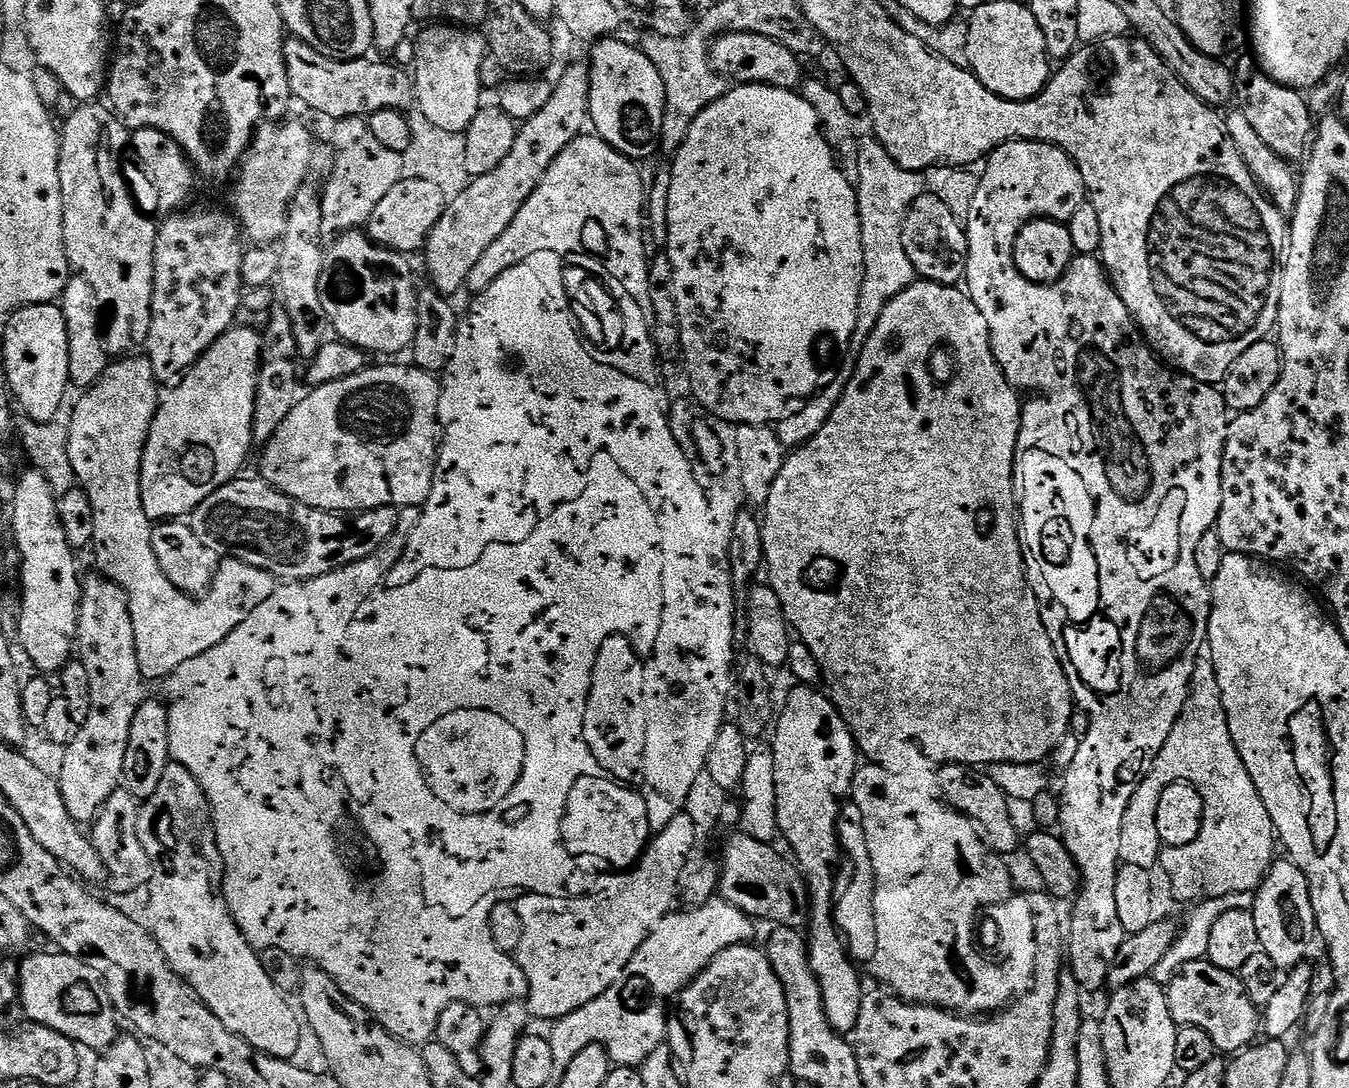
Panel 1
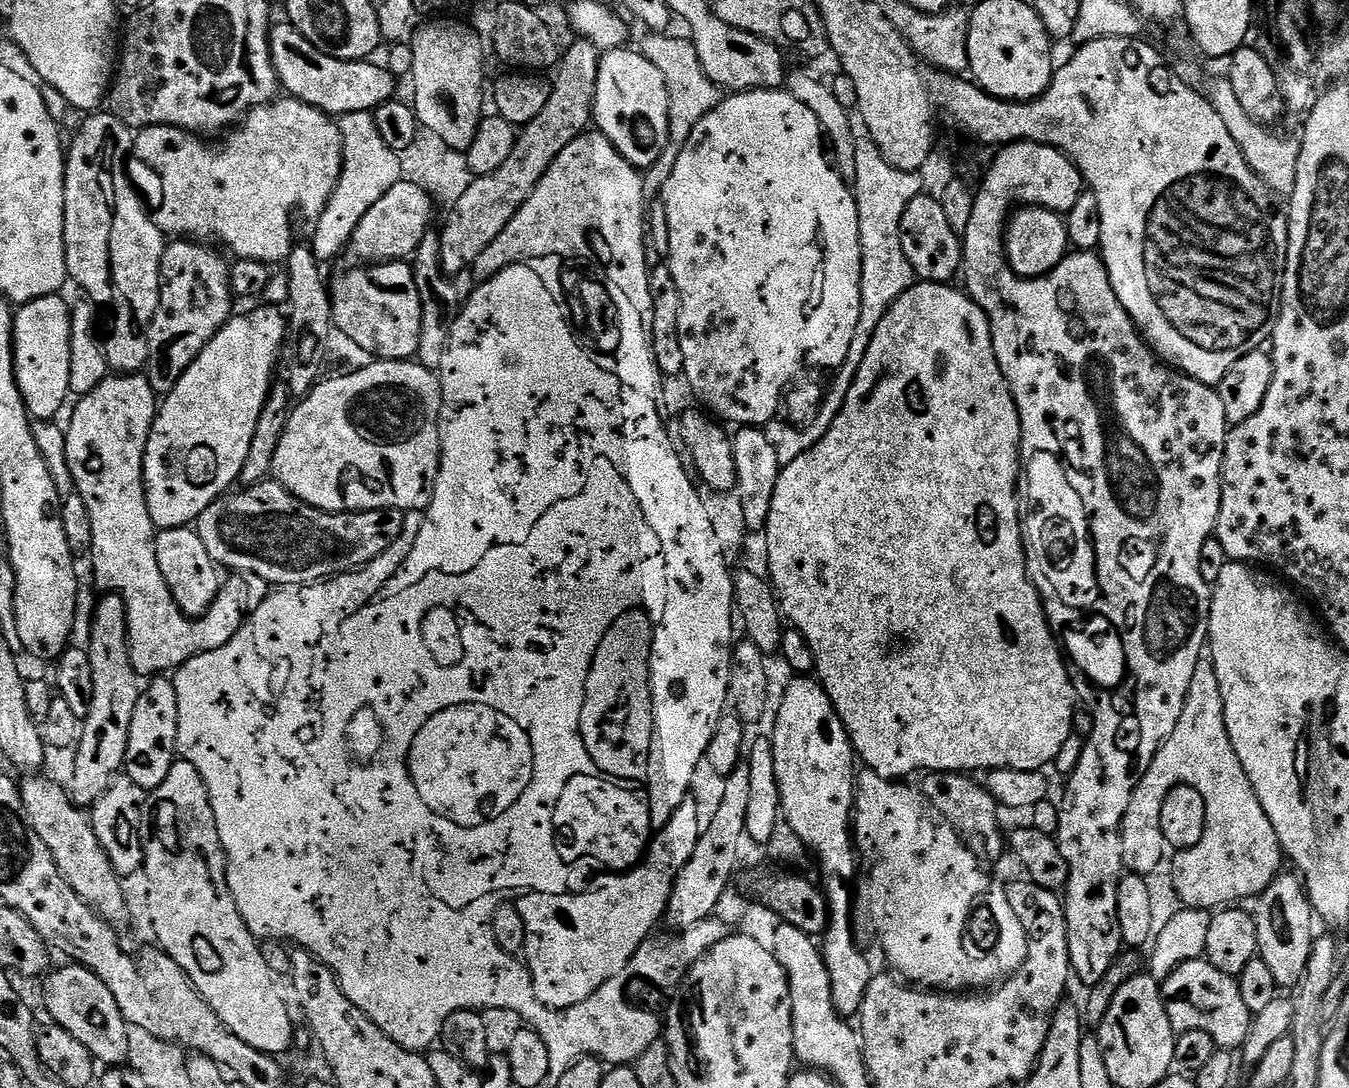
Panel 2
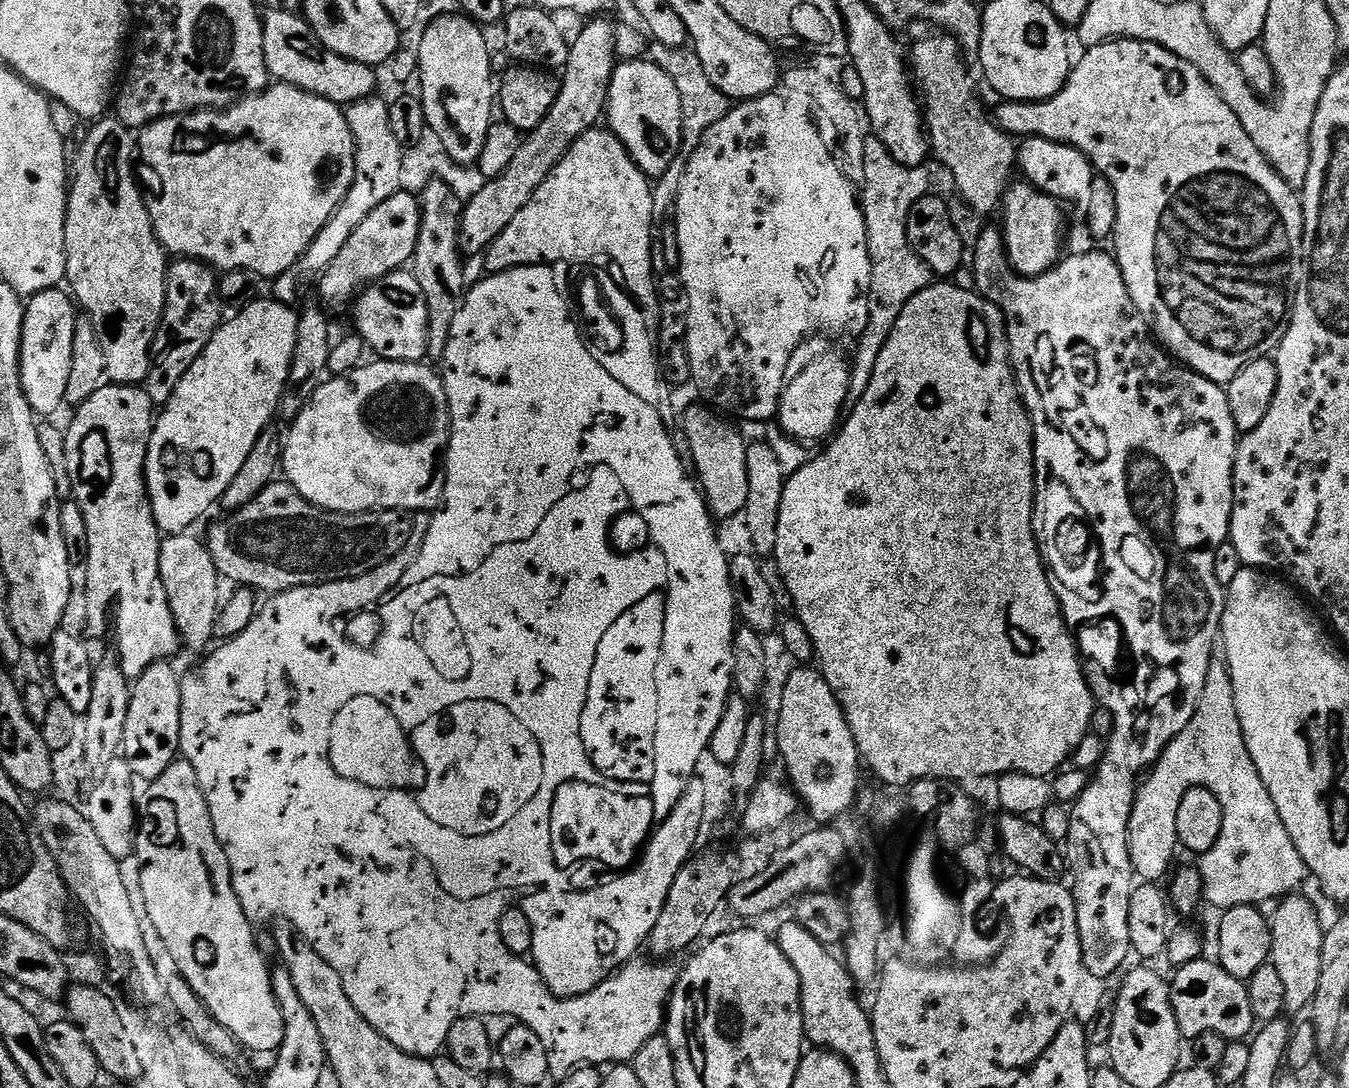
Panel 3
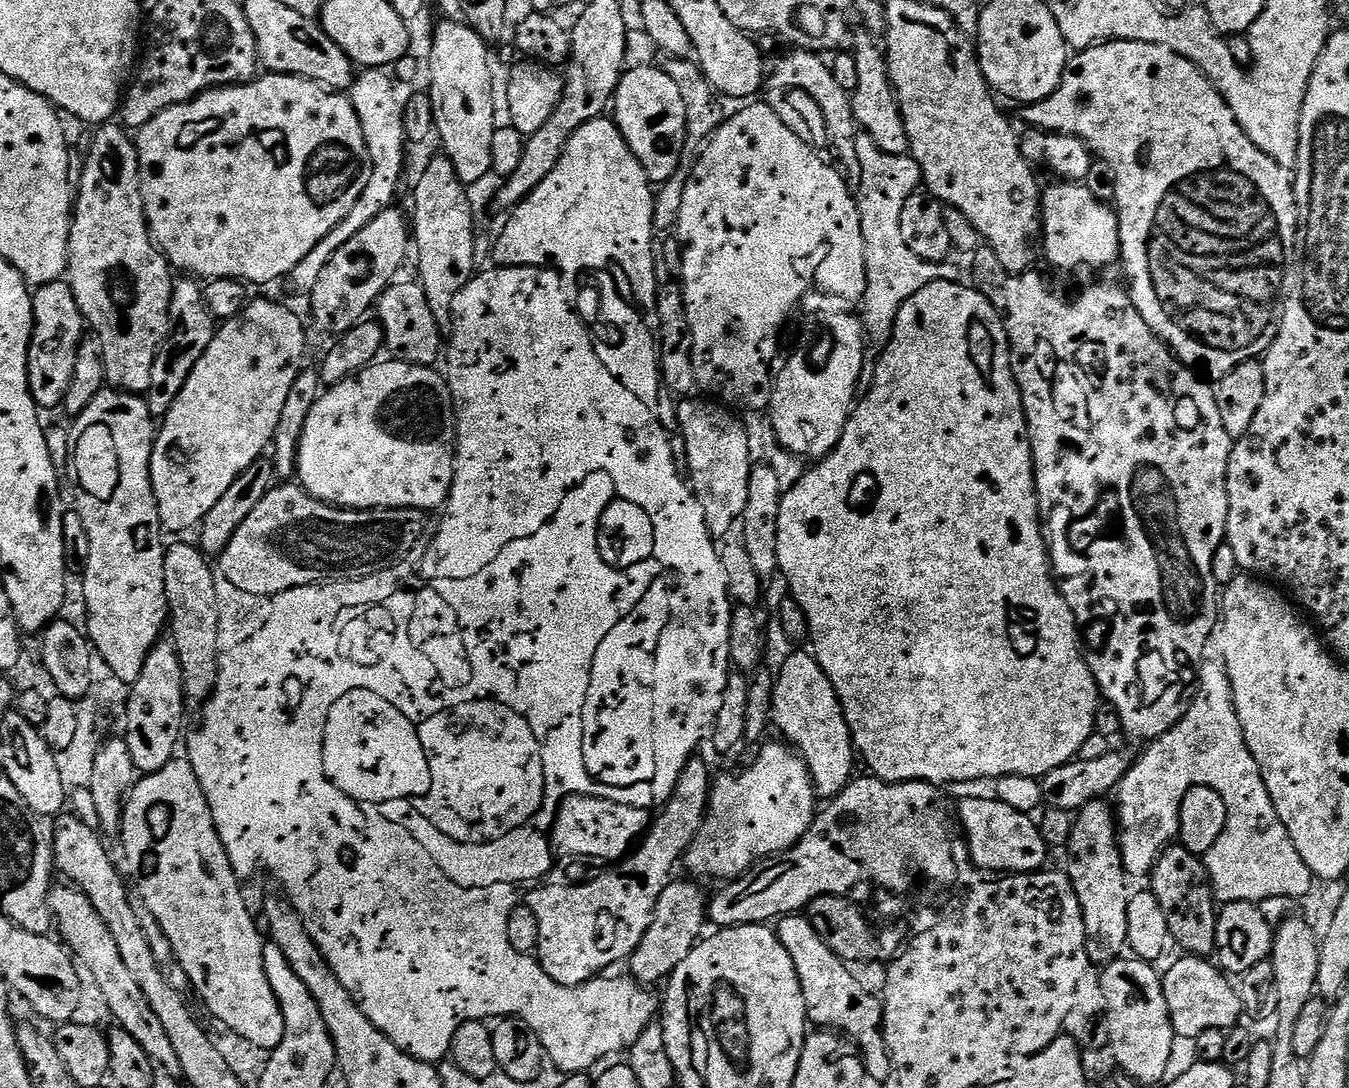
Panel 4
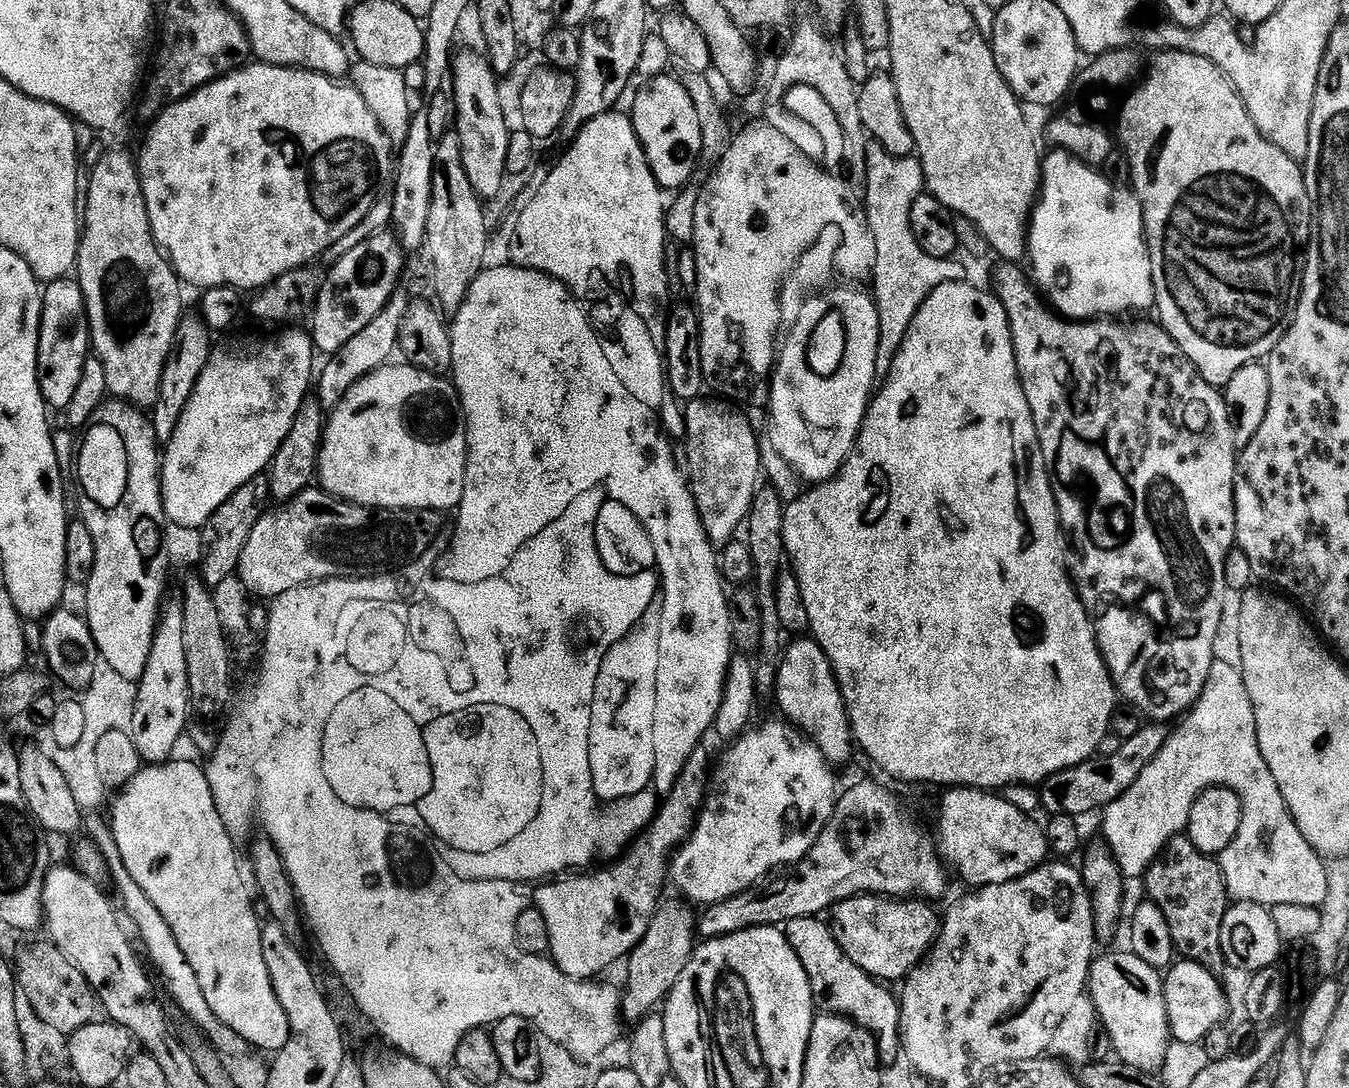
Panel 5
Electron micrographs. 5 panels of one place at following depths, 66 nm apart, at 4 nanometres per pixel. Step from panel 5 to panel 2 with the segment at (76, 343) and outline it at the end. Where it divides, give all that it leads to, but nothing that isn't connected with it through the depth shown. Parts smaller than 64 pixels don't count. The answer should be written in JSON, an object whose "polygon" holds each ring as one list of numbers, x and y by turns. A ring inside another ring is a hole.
{"polygon":[[63,295,43,296,15,309,12,322,12,369,16,371,16,385,29,417,36,422,52,422,57,419,60,407,70,400,70,322,72,310]]}

